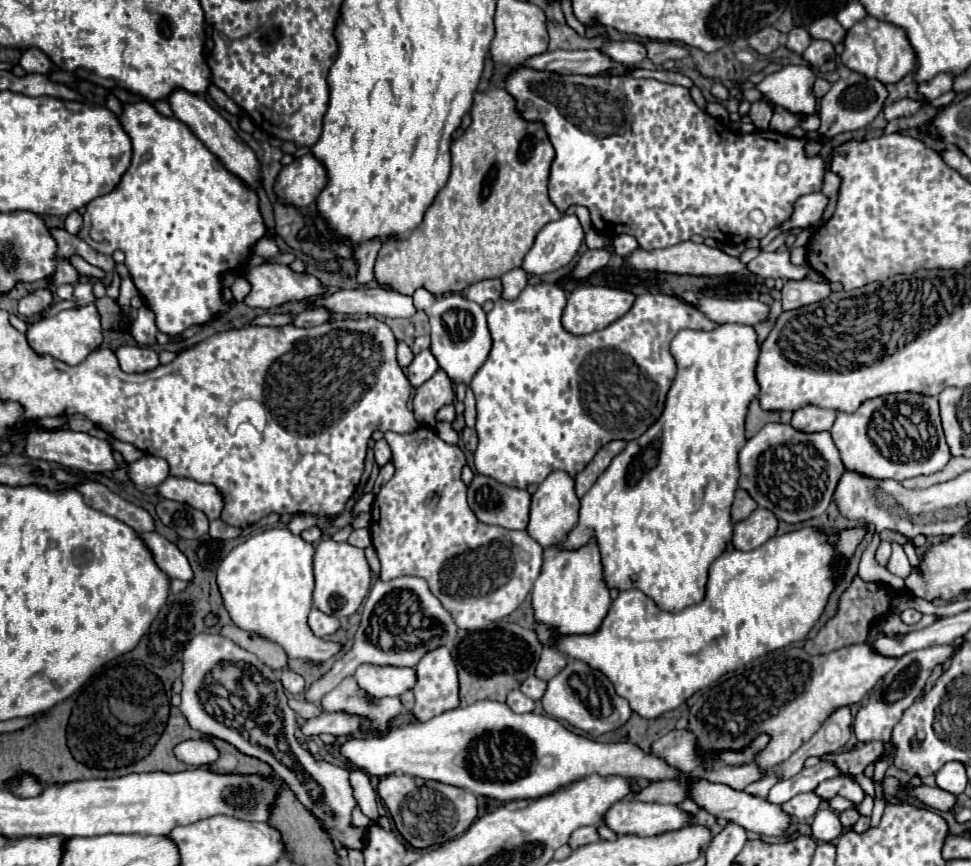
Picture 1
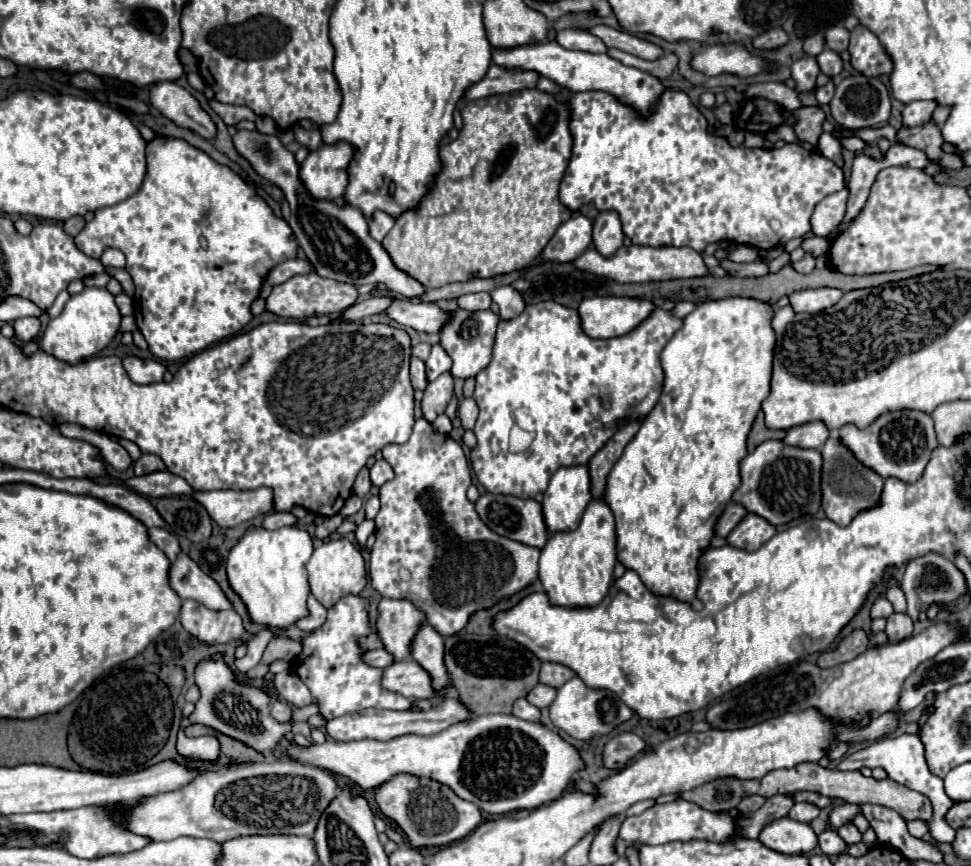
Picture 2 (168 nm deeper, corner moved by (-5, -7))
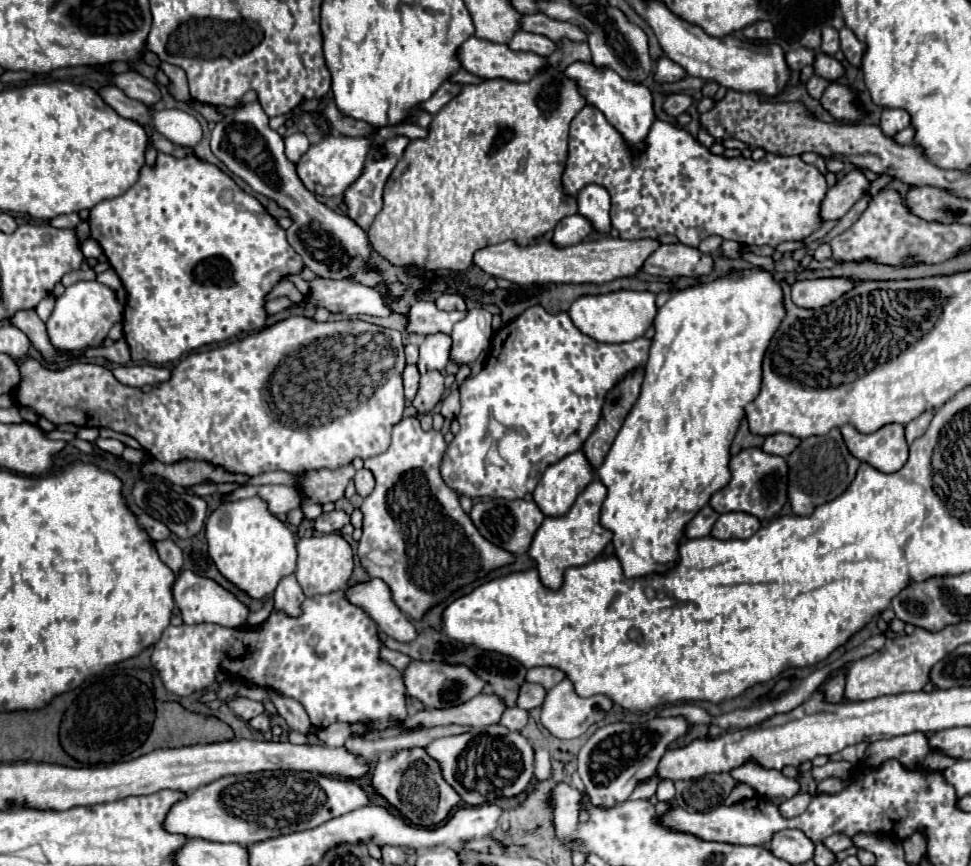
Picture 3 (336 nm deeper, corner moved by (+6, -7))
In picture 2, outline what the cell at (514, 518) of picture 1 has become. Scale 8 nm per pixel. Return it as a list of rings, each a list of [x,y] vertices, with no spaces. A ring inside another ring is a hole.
[[[486,493],[476,501],[476,511],[480,515],[480,519],[498,535],[514,539],[518,543],[530,545],[530,547],[538,547],[542,549],[546,545],[546,541],[550,539],[550,531],[544,523],[544,515],[542,515],[542,505],[534,499],[518,499],[512,495],[496,495],[496,493]]]

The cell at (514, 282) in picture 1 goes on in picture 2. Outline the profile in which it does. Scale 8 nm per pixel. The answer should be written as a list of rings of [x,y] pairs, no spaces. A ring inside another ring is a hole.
[[[510,285],[496,287],[490,295],[498,303],[502,319],[512,319],[512,317],[520,315],[524,311],[524,307],[526,307],[524,301],[522,301],[522,297],[520,297],[520,293],[516,289],[512,289]]]

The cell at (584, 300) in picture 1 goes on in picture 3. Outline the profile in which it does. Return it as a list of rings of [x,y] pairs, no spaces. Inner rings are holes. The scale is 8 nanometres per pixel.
[[[613,291],[605,295],[585,295],[573,301],[569,317],[575,327],[601,343],[625,343],[643,337],[657,315],[655,295],[649,291]]]

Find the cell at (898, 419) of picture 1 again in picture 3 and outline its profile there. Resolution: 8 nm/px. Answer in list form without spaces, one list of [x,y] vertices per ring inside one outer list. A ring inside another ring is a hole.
[[[901,423],[883,425],[869,435],[859,433],[853,425],[843,425],[841,435],[853,457],[883,473],[895,473],[907,463],[909,445],[905,441],[905,425]]]

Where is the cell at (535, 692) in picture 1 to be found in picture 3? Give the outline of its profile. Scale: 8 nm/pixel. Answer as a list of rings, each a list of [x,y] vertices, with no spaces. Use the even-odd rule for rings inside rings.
[[[523,683],[521,685],[521,693],[519,693],[519,699],[517,699],[517,707],[521,709],[533,709],[533,707],[539,707],[545,699],[545,689],[541,685],[535,685],[535,683]]]

